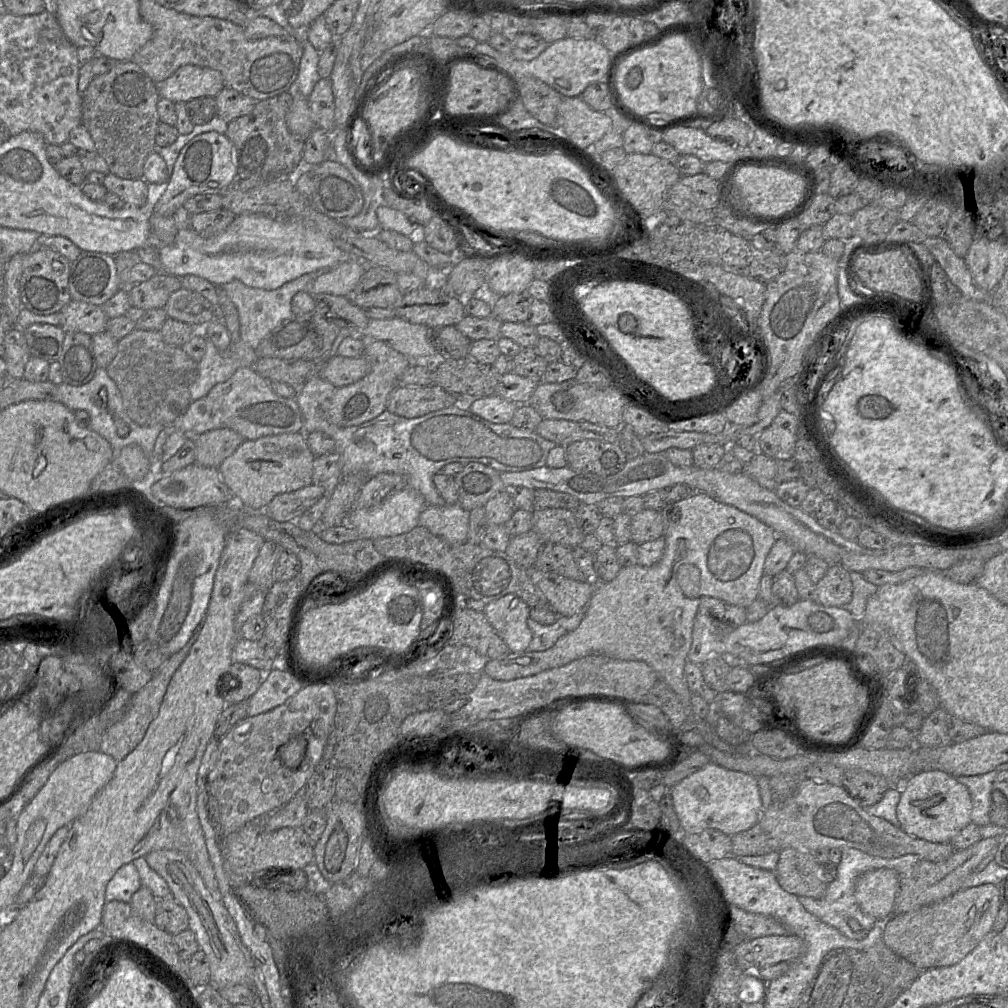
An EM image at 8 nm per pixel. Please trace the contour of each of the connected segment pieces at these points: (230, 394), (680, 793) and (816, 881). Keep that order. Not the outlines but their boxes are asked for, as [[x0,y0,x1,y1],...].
[[171,366,303,440],[668,761,762,836],[775,848,828,898]]

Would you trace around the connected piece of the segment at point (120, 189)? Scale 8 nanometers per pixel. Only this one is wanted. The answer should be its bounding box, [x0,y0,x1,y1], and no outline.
[103,173,148,207]

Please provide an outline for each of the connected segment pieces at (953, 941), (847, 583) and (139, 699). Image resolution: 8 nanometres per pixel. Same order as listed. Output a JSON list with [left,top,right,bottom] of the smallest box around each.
[[883,883,1001,971],[815,564,852,607],[99,621,204,762]]

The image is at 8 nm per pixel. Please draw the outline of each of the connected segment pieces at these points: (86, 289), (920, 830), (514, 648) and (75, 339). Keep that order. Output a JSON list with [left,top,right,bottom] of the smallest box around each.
[[70,251,121,306],[896,770,972,843],[483,594,532,652],[58,330,98,386]]

